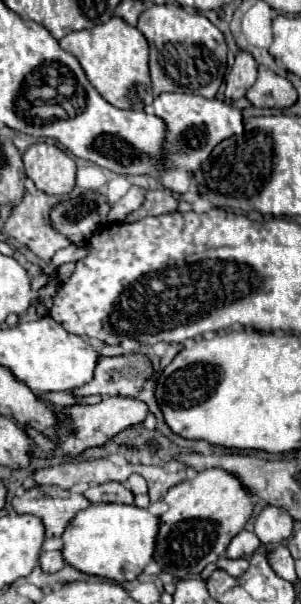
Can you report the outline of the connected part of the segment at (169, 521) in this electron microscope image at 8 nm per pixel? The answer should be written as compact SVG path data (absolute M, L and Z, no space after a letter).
M222 468L198 472L192 480L170 488L162 500L170 510L160 516L154 560L180 580L186 574L200 574L206 564L216 562L218 556L226 552L230 540L244 530L254 510L252 494L246 490L242 480Z

